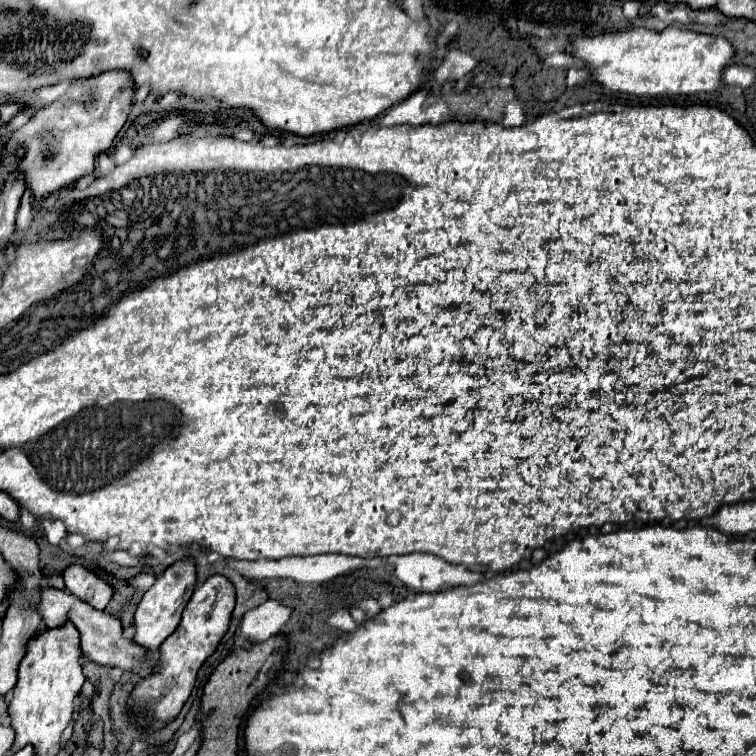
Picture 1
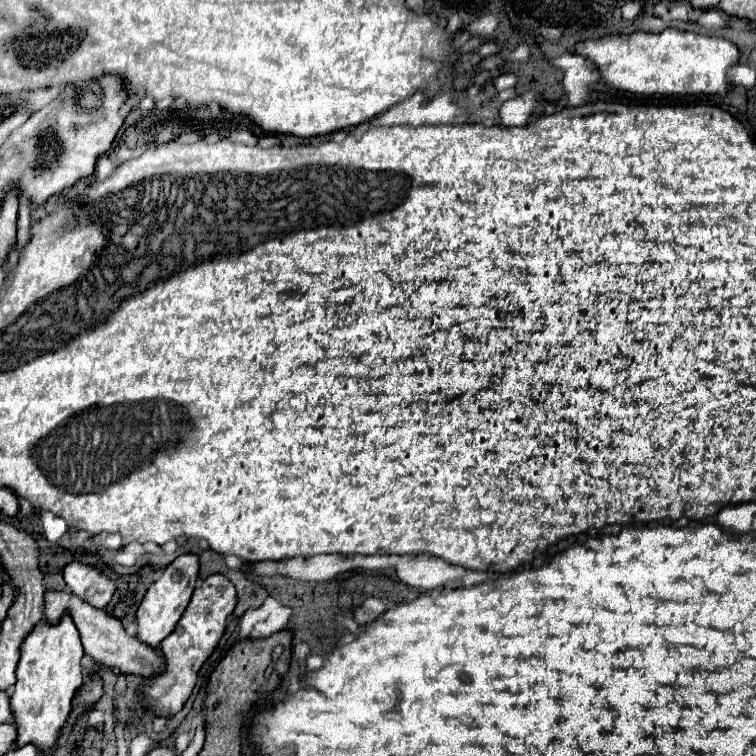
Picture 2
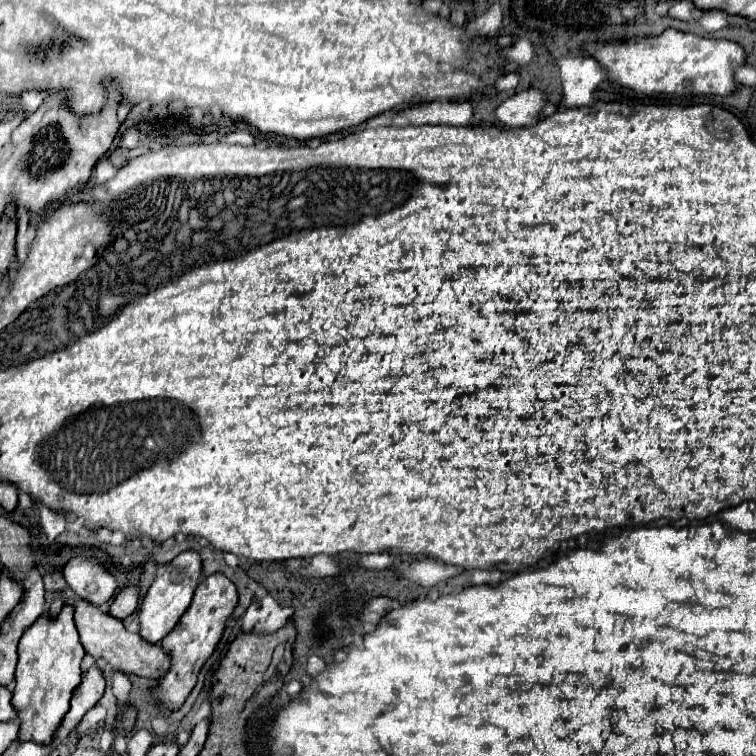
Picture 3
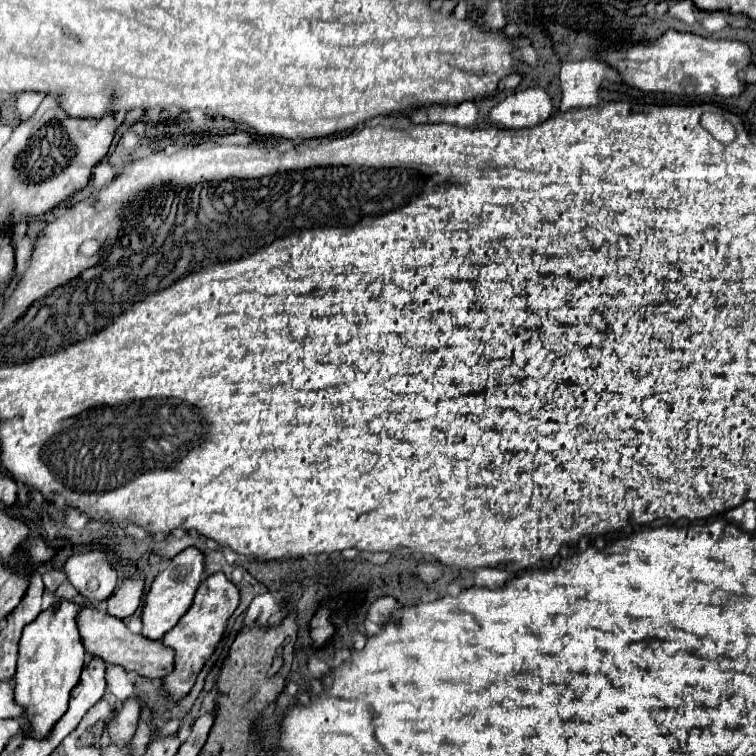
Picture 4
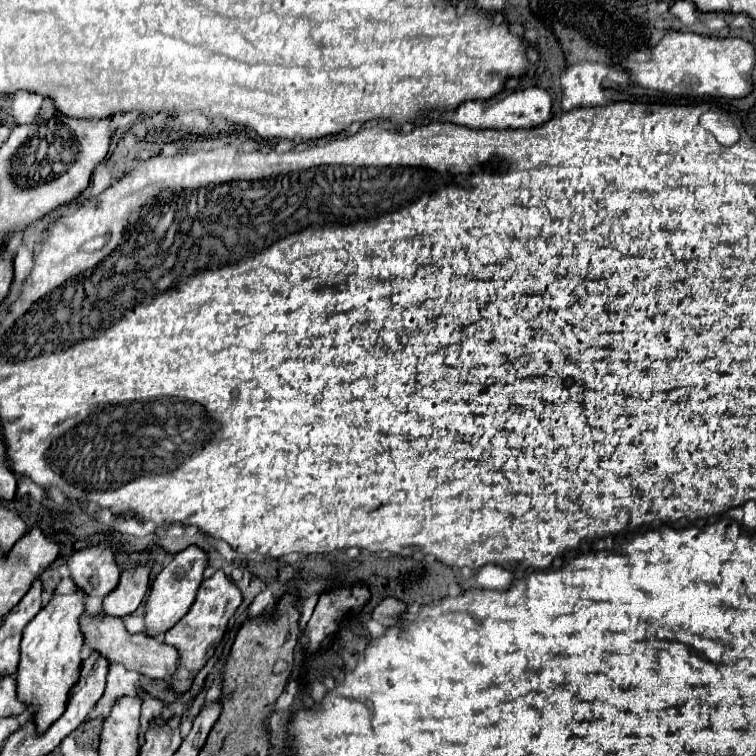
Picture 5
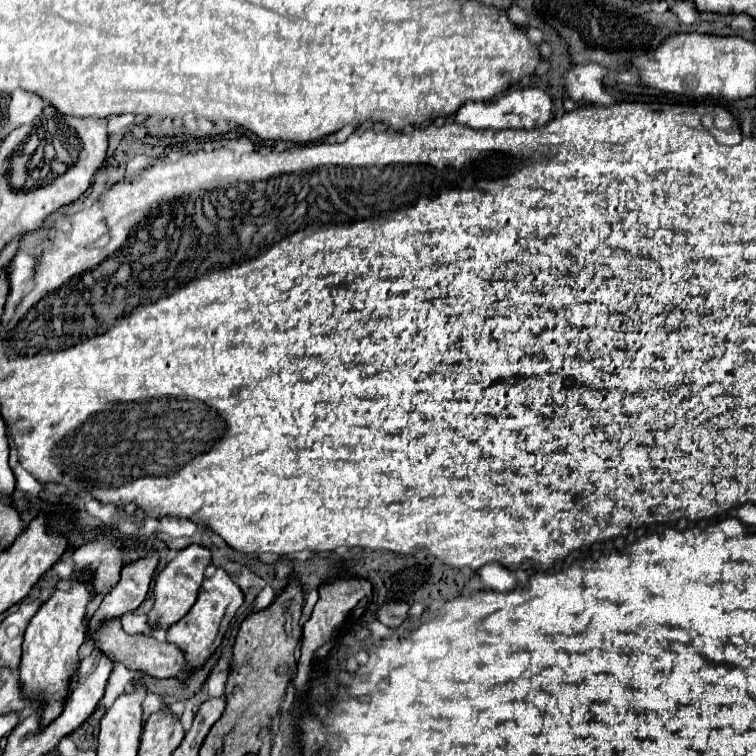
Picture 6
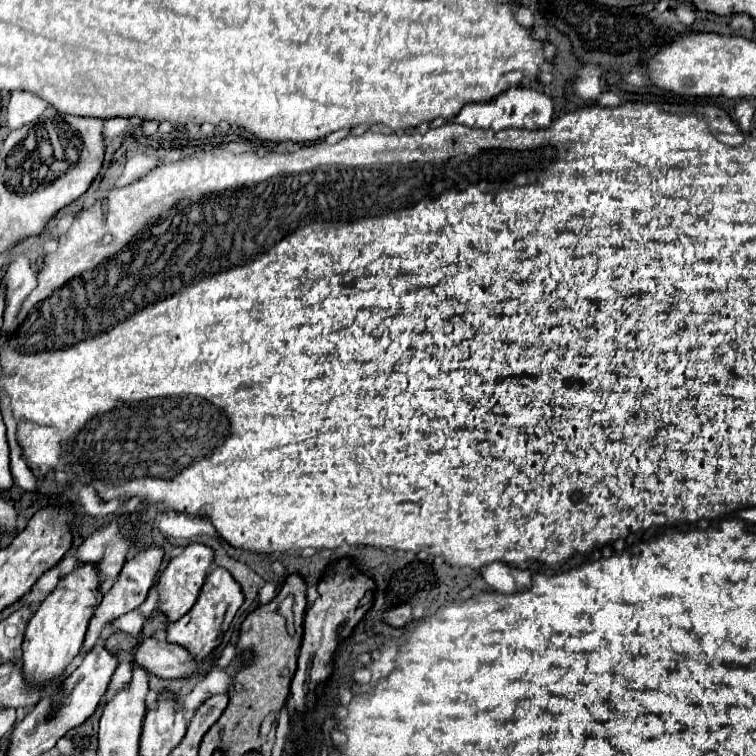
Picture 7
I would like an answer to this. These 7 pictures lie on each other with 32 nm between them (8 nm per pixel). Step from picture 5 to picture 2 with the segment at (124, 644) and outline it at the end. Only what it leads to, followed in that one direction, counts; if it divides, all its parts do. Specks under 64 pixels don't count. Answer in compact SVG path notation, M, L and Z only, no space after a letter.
M48 590L44 594L46 602L46 610L44 610L44 616L50 624L56 624L60 620L60 616L70 610L72 614L72 620L80 632L80 638L82 638L82 646L84 646L84 652L88 656L92 656L98 664L106 664L110 668L118 668L120 672L124 674L136 674L136 676L142 676L142 678L154 678L154 676L160 676L166 668L166 660L162 656L162 652L158 648L152 648L140 640L136 640L136 636L128 636L124 632L124 626L122 622L108 614L106 610L100 610L100 608L94 608L92 604L80 600L78 596L74 594L68 594L68 592L56 592L56 590Z

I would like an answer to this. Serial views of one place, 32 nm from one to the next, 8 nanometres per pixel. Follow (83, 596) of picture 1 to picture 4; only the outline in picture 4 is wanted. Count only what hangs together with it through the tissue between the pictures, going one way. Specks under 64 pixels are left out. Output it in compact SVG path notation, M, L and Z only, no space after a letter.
M104 550L74 554L66 560L64 570L68 580L84 598L106 600L118 584L116 568L110 562L110 554Z

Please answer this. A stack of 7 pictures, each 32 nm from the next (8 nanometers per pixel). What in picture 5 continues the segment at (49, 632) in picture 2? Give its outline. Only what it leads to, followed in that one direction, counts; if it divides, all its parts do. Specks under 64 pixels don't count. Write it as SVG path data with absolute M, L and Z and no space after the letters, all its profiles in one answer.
M76 588L72 594L54 594L40 614L24 628L18 666L18 700L34 708L38 732L44 732L64 714L68 692L80 672L80 648L84 644L80 616L86 610L86 598L82 588Z

